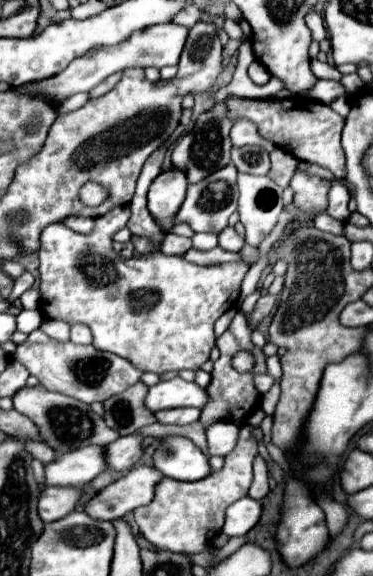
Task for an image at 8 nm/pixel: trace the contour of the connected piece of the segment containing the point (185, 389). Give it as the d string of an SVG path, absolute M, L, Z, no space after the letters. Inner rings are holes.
M175 377L171 381L159 381L157 385L149 387L149 393L145 397L145 407L149 411L161 411L173 407L203 409L205 403L207 403L207 393L199 385L187 383L181 377Z

